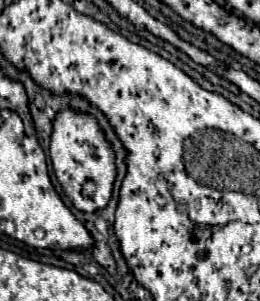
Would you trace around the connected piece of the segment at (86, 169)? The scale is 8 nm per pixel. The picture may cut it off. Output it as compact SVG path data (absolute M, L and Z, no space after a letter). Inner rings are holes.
M72 109L60 111L54 121L54 131L52 131L52 139L50 139L50 157L52 157L54 175L60 181L64 195L72 201L72 205L78 211L94 213L96 209L104 209L108 205L108 201L112 197L116 165L114 165L114 153L108 145L108 141L104 139L94 117L76 113ZM84 181L96 183L96 193L92 197L82 195ZM94 197L96 197L96 205L94 205Z

